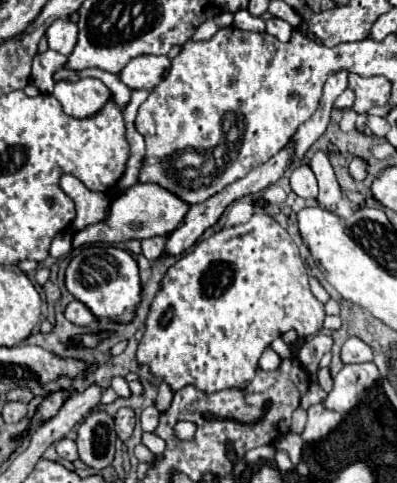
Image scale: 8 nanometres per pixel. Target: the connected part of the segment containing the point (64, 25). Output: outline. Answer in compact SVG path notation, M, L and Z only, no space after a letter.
M57 19L51 23L51 27L47 29L47 39L49 39L49 47L53 51L59 51L63 55L69 55L75 45L77 45L77 25L69 19Z

